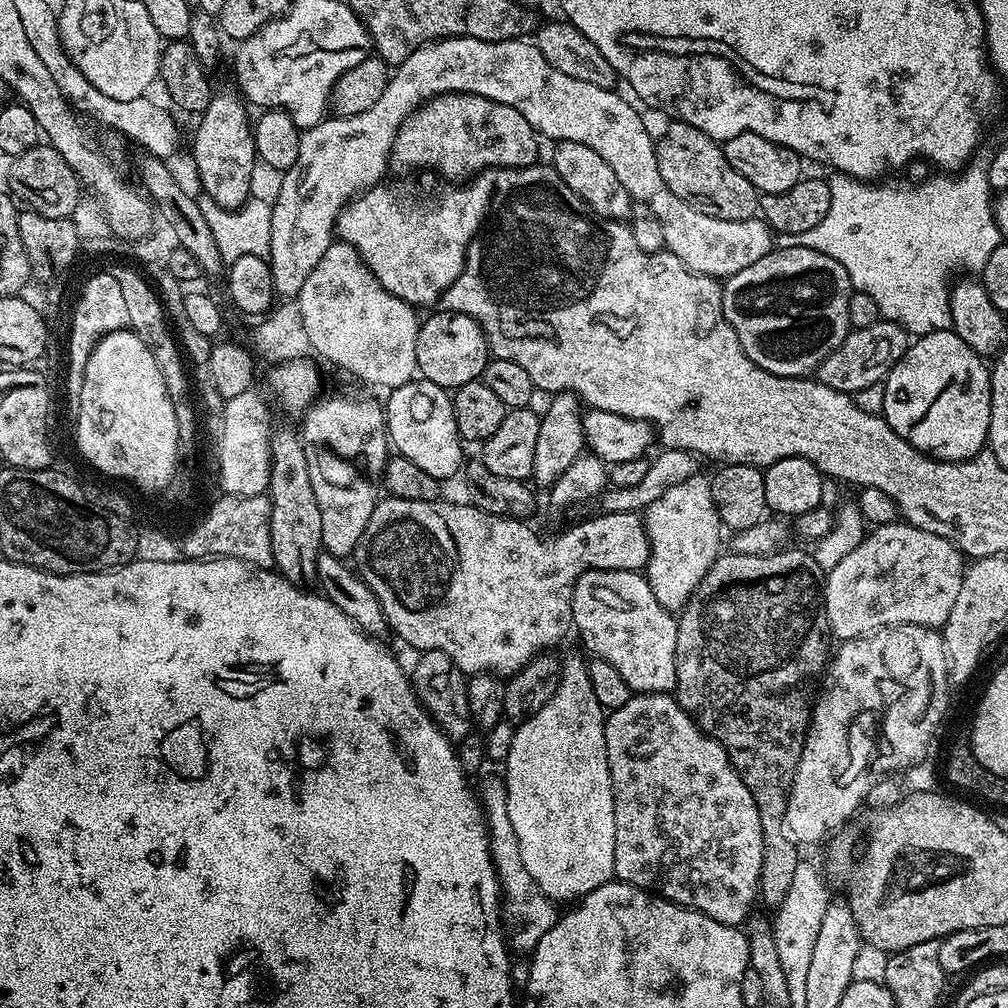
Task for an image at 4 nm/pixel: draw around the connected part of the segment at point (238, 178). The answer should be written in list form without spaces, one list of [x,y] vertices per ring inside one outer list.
[[[233,90],[233,92],[220,92],[217,91],[215,95],[213,95],[212,100],[209,102],[209,105],[206,106],[204,112],[199,113],[198,119],[200,120],[196,124],[196,133],[192,136],[192,164],[196,167],[196,172],[200,175],[200,184],[204,187],[202,190],[203,195],[212,199],[214,202],[218,204],[218,206],[224,209],[237,209],[243,206],[250,197],[253,195],[252,191],[252,175],[255,174],[256,168],[258,169],[258,157],[256,154],[256,143],[254,142],[254,138],[252,137],[254,128],[250,123],[250,116],[248,120],[248,111],[250,111],[249,105],[245,103],[242,99],[242,96],[239,91]]]

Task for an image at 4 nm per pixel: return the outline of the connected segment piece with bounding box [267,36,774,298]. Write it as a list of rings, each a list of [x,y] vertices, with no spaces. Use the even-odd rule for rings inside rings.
[[[446,36],[428,41],[416,48],[410,58],[395,65],[394,71],[388,77],[386,90],[382,90],[382,98],[378,98],[378,102],[374,102],[370,110],[362,110],[362,114],[353,116],[333,115],[325,118],[318,126],[301,131],[298,158],[294,161],[294,166],[290,166],[279,177],[280,189],[276,192],[276,201],[272,200],[270,204],[272,217],[267,259],[272,266],[277,297],[299,297],[302,282],[310,278],[310,270],[318,266],[318,258],[322,258],[322,254],[326,254],[326,250],[334,243],[336,220],[342,209],[360,193],[368,191],[385,179],[384,171],[389,171],[390,168],[394,138],[404,119],[427,100],[434,96],[444,96],[447,92],[478,94],[494,102],[502,102],[518,110],[518,114],[522,114],[522,118],[526,118],[526,122],[530,122],[532,129],[541,137],[549,136],[549,141],[552,142],[569,140],[582,142],[582,146],[590,146],[590,150],[595,150],[613,168],[614,174],[618,174],[622,186],[626,186],[633,201],[647,208],[654,218],[658,218],[658,222],[662,222],[665,249],[676,255],[692,272],[717,278],[736,278],[743,273],[746,266],[758,262],[758,258],[766,258],[766,254],[773,251],[774,233],[763,219],[723,220],[710,214],[702,214],[694,206],[682,202],[682,198],[678,198],[678,194],[674,194],[674,190],[670,190],[666,182],[662,182],[654,136],[652,140],[643,118],[619,96],[618,91],[580,82],[562,74],[562,70],[554,70],[554,66],[550,66],[550,62],[542,58],[542,50],[538,50],[535,43],[528,38],[479,40],[469,36]]]

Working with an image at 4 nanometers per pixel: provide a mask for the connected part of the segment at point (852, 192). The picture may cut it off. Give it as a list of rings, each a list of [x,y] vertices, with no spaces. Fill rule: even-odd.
[[[965,166],[955,174],[936,174],[940,176],[932,176],[921,184],[892,180],[896,178],[888,178],[883,182],[855,180],[845,172],[833,171],[832,176],[827,177],[830,210],[826,210],[826,218],[822,218],[818,226],[806,230],[806,234],[780,236],[779,247],[809,248],[821,257],[829,256],[834,263],[841,264],[844,267],[841,268],[843,275],[850,278],[853,289],[870,294],[881,317],[893,320],[913,337],[951,329],[948,305],[950,281],[957,274],[983,273],[990,254],[994,254],[994,250],[998,250],[1002,243],[996,225],[994,189],[987,175],[972,176],[970,169]]]

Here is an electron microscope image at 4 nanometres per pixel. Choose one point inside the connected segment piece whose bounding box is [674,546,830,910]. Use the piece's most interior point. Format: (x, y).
(752, 645)

